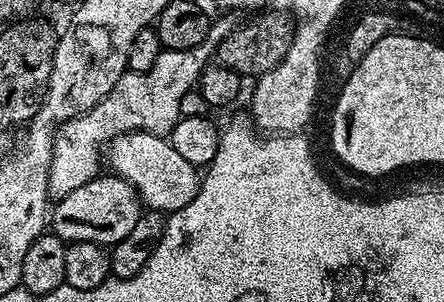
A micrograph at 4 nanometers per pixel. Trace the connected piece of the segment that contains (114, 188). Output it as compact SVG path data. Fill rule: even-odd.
M97 174L90 182L59 197L50 208L50 232L65 242L90 242L111 246L122 242L142 215L140 196L121 176Z

